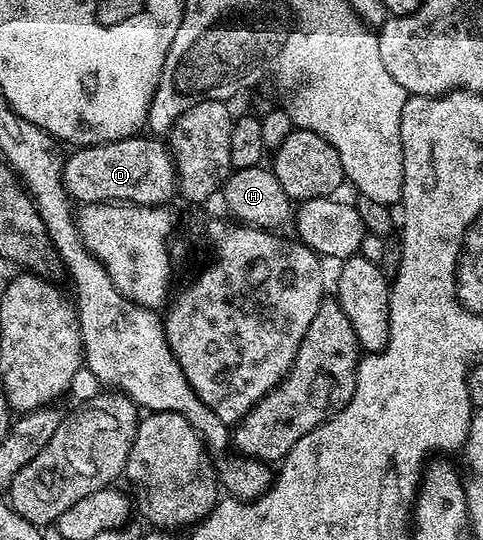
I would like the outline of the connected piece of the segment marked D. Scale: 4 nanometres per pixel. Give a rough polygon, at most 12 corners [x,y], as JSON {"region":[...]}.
{"region":[[157,136],[79,146],[61,179],[77,204],[165,206],[177,165]]}

